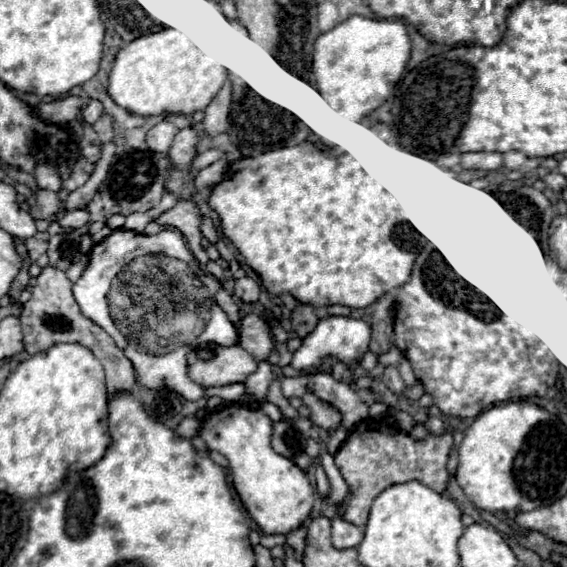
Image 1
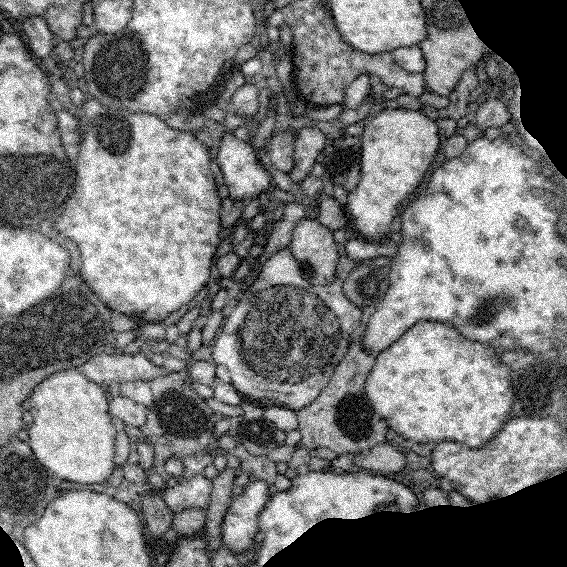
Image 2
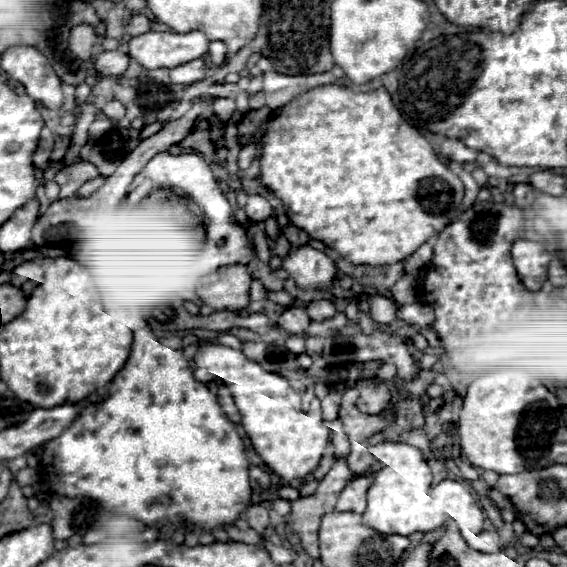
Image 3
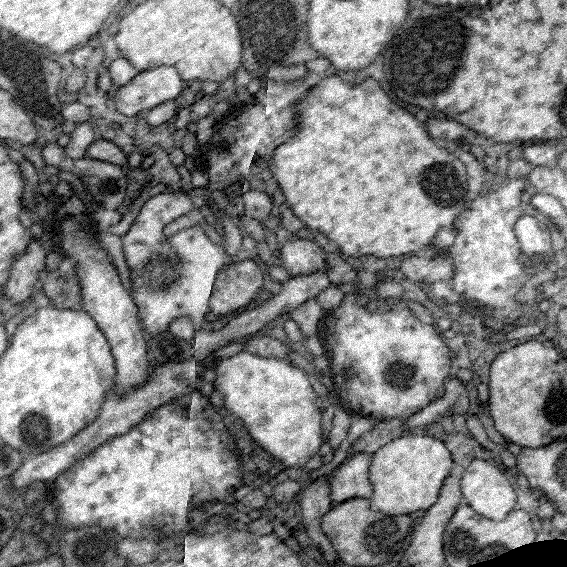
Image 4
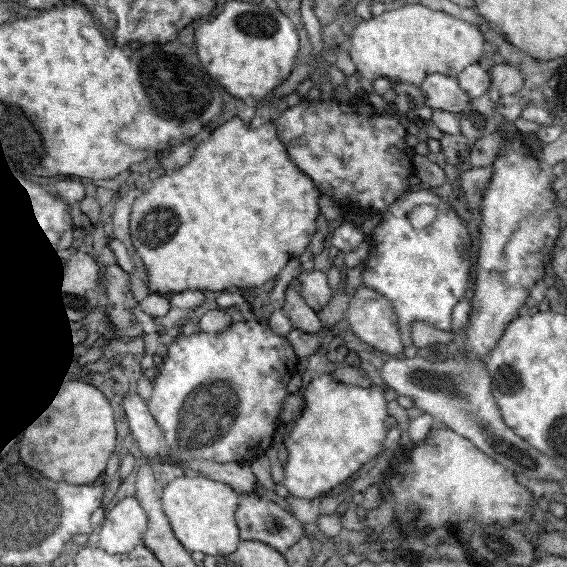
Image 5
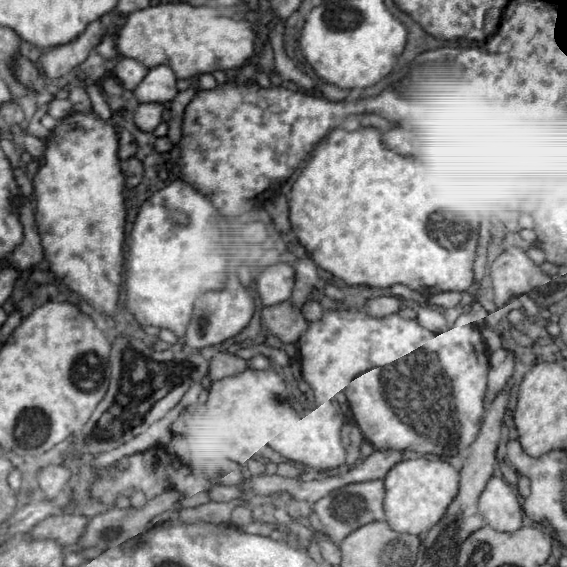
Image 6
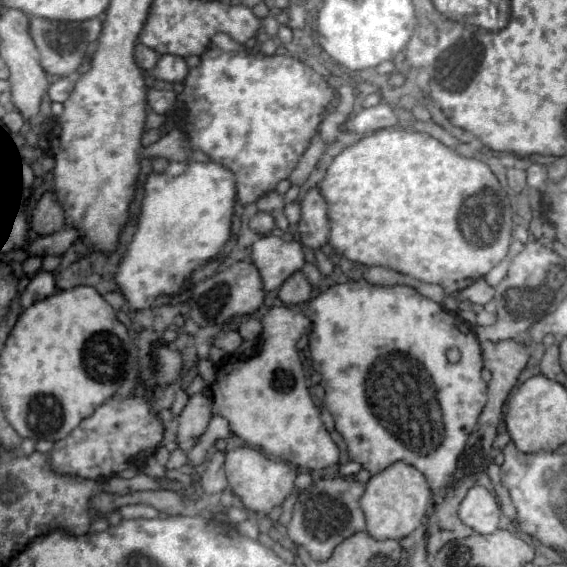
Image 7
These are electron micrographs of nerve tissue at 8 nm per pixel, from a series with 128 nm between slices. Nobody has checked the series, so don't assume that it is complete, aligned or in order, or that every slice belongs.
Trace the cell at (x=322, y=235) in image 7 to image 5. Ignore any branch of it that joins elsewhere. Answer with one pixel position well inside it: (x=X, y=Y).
(x=304, y=319)

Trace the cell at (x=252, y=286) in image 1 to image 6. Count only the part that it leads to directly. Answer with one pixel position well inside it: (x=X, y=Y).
(x=255, y=233)

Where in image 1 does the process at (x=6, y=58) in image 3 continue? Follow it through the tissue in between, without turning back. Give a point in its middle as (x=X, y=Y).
(x=1, y=198)

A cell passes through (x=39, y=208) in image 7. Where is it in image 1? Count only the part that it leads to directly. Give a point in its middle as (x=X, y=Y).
(x=7, y=339)

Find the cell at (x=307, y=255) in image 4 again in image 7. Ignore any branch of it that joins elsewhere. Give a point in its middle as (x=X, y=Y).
(x=276, y=260)

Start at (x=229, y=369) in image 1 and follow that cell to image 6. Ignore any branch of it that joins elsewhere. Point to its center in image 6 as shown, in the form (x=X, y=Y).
(x=218, y=315)

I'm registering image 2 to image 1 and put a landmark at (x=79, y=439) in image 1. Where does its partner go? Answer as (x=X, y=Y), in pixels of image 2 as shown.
(x=441, y=346)

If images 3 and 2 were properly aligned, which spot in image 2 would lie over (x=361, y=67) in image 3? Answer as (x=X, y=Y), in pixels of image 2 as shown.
(x=46, y=261)

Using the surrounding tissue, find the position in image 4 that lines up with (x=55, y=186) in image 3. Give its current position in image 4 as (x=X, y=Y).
(x=51, y=242)

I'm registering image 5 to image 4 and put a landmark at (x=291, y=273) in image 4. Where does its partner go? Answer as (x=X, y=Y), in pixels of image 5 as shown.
(x=314, y=311)

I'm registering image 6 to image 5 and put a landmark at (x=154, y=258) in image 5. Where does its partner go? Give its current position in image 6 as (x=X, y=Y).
(x=444, y=256)

